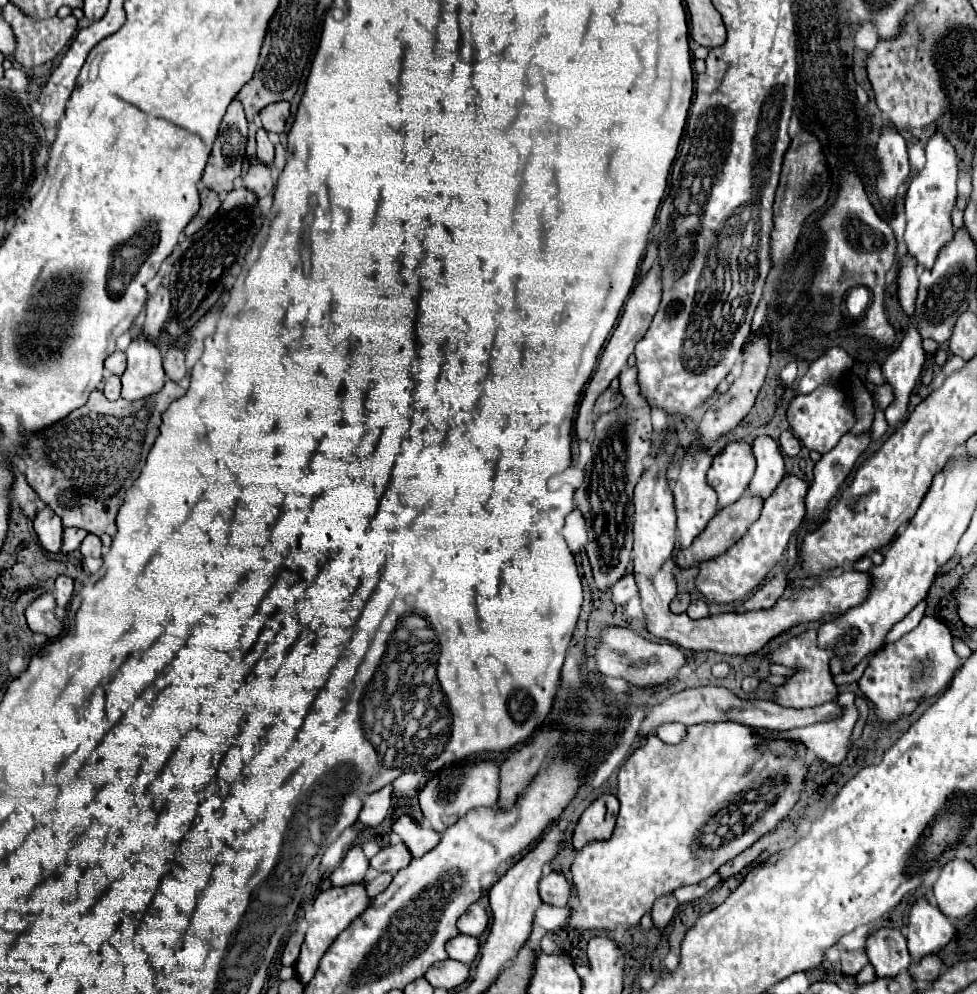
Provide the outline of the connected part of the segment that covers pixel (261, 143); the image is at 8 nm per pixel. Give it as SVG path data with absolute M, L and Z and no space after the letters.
M264 128L258 130L256 134L256 142L258 142L258 148L256 148L256 158L260 164L272 164L274 160L274 144L270 142L268 134Z

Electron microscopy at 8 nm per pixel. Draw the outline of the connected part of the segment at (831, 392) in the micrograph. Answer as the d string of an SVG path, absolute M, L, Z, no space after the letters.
M820 386L810 394L804 396L796 396L790 406L788 406L788 422L796 434L796 438L808 448L808 450L816 450L820 454L830 452L840 438L850 432L850 428L856 422L854 412L848 408L848 394L844 392L842 386L838 388L830 388L830 386Z

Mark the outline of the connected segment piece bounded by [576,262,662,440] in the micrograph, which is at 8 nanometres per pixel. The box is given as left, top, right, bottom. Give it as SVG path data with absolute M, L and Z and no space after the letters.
M658 262L652 264L652 268L638 278L638 282L636 282L636 286L634 286L630 298L628 298L626 304L624 304L624 314L620 316L620 322L618 322L618 326L614 328L612 338L608 340L608 344L606 344L606 348L604 348L604 352L602 352L602 356L600 356L600 360L598 360L598 370L594 372L592 380L588 382L586 390L584 390L584 398L582 398L582 402L580 402L578 418L576 418L576 436L578 436L578 440L586 440L586 438L592 434L592 428L594 428L594 424L592 424L592 406L594 406L596 398L598 398L598 396L610 386L610 382L624 370L624 364L626 364L628 356L634 352L636 342L646 334L646 330L648 330L648 326L650 326L656 310L658 310L660 296L662 296L662 278L660 278L660 274L662 274L662 266L658 266Z

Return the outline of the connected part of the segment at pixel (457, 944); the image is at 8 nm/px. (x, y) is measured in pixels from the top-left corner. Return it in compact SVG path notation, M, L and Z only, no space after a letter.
M456 936L446 944L446 952L452 960L472 964L478 954L478 938L474 936Z

